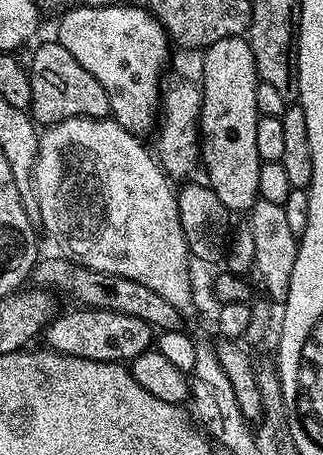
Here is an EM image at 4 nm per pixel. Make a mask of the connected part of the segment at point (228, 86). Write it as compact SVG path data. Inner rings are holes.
M243 36L221 38L202 53L203 101L199 115L201 164L207 167L206 183L225 202L231 213L246 213L259 199L257 174L260 159L257 154L257 86L260 79L250 43Z

